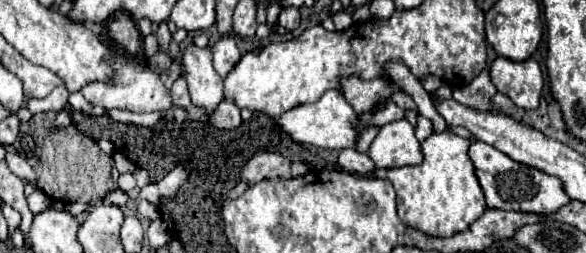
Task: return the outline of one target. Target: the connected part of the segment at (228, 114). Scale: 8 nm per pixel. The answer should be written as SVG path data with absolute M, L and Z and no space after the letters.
M225 100L225 102L221 102L219 108L217 108L211 116L207 116L207 118L209 118L209 122L211 122L213 126L231 130L231 128L237 128L237 108L239 108L239 106L237 106L233 100Z

